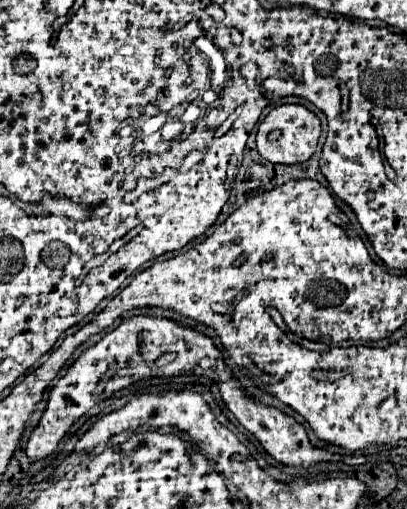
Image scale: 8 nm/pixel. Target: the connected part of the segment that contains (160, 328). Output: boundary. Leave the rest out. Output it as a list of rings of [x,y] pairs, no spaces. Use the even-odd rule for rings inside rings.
[[[134,315],[120,323],[114,331],[106,333],[96,345],[88,347],[64,373],[62,379],[58,379],[58,385],[50,391],[48,405],[38,421],[38,425],[32,429],[28,443],[26,443],[26,455],[28,459],[42,459],[56,451],[58,441],[66,435],[70,425],[82,417],[92,405],[98,401],[110,397],[122,387],[128,387],[140,379],[146,379],[148,375],[178,375],[182,369],[196,369],[200,361],[206,359],[210,365],[218,365],[222,359],[220,349],[214,345],[214,341],[186,325],[180,325],[174,319],[168,317],[156,317],[156,315]],[[116,367],[116,373],[112,377],[104,377],[104,373]]]

